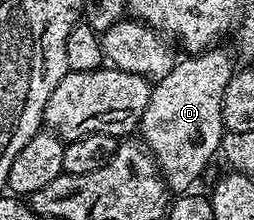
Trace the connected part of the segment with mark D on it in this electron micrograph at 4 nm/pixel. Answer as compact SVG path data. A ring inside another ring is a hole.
M211 48L208 50L203 50L201 54L195 54L193 56L183 57L173 68L172 72L168 72L168 76L157 79L153 83L150 99L148 100L148 108L144 108L144 116L140 123L140 138L144 143L147 150L150 151L150 155L154 157L154 162L158 166L158 171L162 173L162 181L166 183L167 187L174 192L186 192L191 189L190 186L202 173L206 170L206 165L213 160L214 154L216 155L221 151L222 148L222 135L224 133L224 127L222 124L222 91L225 90L226 85L230 83L230 77L236 72L236 65L234 66L235 55L228 51L222 50L223 48Z

